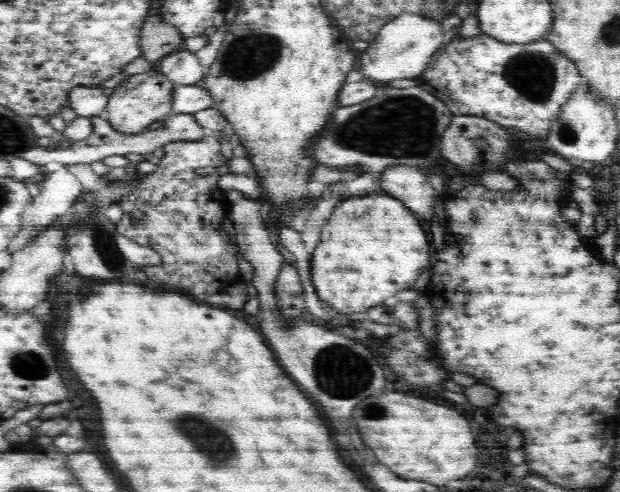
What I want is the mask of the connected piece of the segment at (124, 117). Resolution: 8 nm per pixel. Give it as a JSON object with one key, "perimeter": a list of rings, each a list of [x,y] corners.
{"perimeter":[[[155,67],[144,73],[129,76],[107,97],[106,120],[110,122],[114,130],[122,134],[137,134],[146,131],[154,121],[166,119],[171,114],[172,93],[174,93],[175,85]]]}

